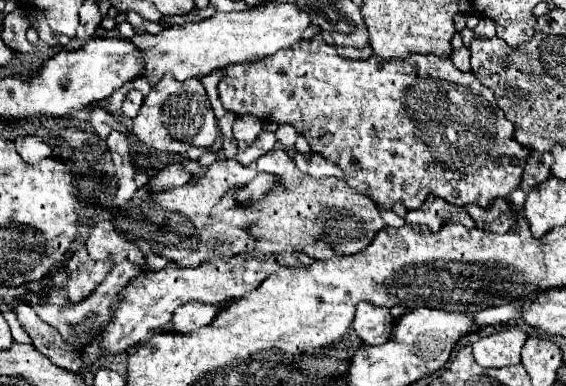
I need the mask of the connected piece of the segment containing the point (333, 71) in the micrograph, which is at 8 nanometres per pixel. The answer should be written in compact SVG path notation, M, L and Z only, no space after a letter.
M318 35L312 41L302 39L294 47L290 47L282 53L276 53L276 55L264 59L264 61L229 65L224 71L226 71L226 75L220 81L218 91L220 91L220 101L228 111L234 111L238 115L248 113L248 115L254 115L262 121L276 121L276 123L292 125L300 135L306 137L306 141L310 143L310 149L314 153L322 155L324 159L328 159L332 163L336 163L344 171L344 175L346 175L344 181L350 187L354 187L358 193L370 197L382 209L392 209L392 205L396 201L402 201L406 205L406 209L418 209L426 201L428 195L438 195L444 201L454 203L456 207L464 207L468 203L474 203L474 205L480 205L480 207L490 207L490 203L494 203L494 199L508 197L510 191L514 191L514 187L518 187L518 183L522 179L522 171L526 167L526 159L530 155L530 151L526 151L526 147L522 147L514 139L514 125L504 117L502 109L496 105L496 99L494 99L492 91L488 87L484 87L474 73L458 71L450 59L414 53L406 59L378 59L378 55L372 55L364 61L354 61L354 59L340 57L336 53L336 49L330 47L322 39L322 35Z

